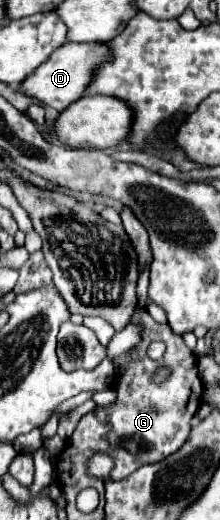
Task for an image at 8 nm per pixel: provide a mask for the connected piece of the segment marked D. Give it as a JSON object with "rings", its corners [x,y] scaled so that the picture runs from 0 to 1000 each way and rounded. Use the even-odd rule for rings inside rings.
{"rings":[[[300,81],[273,92],[255,92],[245,104],[209,119],[191,119],[145,142],[127,142],[127,150],[109,150],[109,158],[91,162],[91,177],[109,185],[155,188],[164,196],[182,196],[200,204],[236,204],[236,208],[255,208],[273,215],[318,196],[382,185],[382,173],[391,173],[391,165],[400,165],[400,158],[418,150],[418,138],[473,115],[491,115],[491,96],[455,81],[418,81],[418,85]]]}

